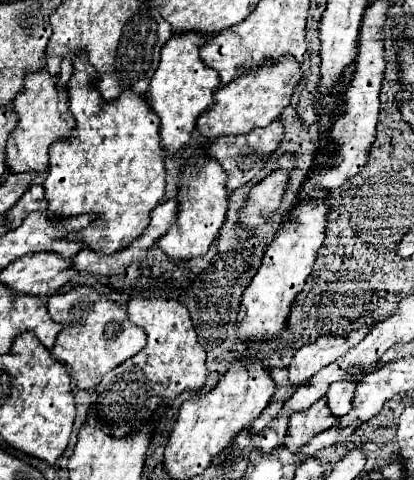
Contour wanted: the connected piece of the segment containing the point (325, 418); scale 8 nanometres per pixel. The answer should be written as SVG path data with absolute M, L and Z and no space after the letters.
M327 396L311 404L311 408L303 412L293 412L285 436L285 446L291 452L297 452L301 446L305 446L315 434L331 428L335 424L335 416L327 408Z

